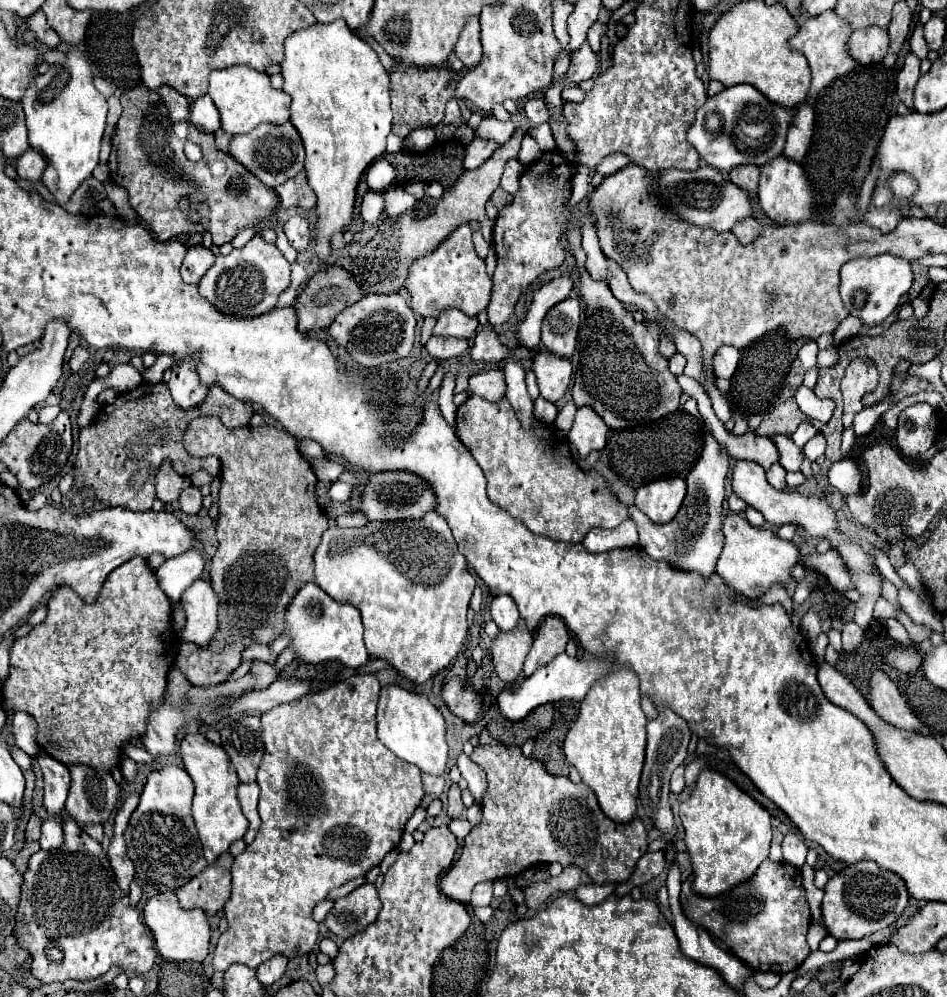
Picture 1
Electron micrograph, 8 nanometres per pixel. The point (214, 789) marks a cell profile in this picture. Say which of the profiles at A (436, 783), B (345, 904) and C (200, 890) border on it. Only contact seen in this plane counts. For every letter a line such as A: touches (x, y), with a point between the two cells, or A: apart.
A: apart
B: apart
C: touches (218, 857)

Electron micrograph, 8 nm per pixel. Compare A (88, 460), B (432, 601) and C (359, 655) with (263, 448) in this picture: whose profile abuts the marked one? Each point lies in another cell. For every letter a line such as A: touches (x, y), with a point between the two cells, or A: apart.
A: touches (208, 456)
B: touches (316, 550)
C: touches (290, 603)

